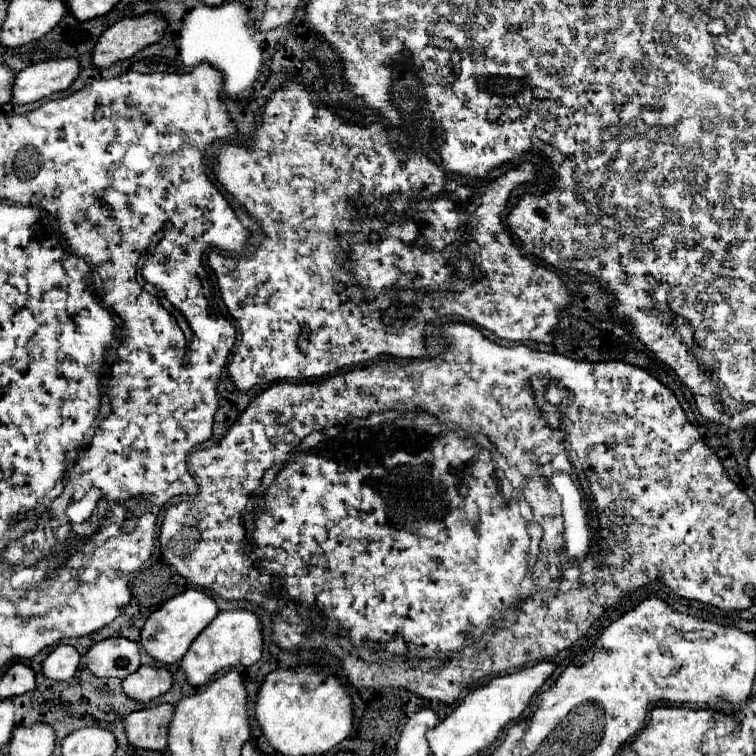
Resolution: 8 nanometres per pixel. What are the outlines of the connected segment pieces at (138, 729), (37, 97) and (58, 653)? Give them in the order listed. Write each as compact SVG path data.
M161 703L149 709L131 713L125 719L125 735L133 747L165 751L167 749L167 725L171 721L173 705Z
M51 59L41 61L23 71L15 73L13 79L13 105L27 105L41 101L53 93L65 91L75 77L79 75L79 61L77 59Z
M59 645L43 661L43 675L53 681L67 681L75 675L79 665L79 653L71 645Z

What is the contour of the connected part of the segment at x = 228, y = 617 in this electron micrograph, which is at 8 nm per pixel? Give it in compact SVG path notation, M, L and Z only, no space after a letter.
M233 609L233 611L219 611L219 615L197 635L197 639L187 649L185 657L181 659L181 669L185 673L185 681L193 687L205 685L213 675L229 667L251 667L261 659L263 651L263 637L261 637L261 623L259 617L251 611Z

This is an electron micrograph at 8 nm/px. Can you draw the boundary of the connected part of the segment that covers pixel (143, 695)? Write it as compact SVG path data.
M139 667L127 679L123 679L123 693L135 701L151 701L171 689L171 673L163 667Z

